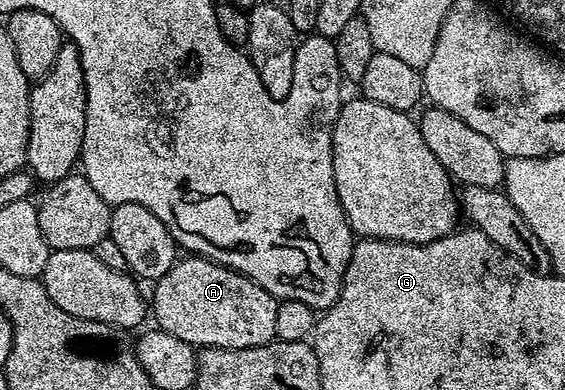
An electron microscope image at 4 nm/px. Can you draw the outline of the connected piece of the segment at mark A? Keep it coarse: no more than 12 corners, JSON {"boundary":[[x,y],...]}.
{"boundary":[[200,255],[154,284],[152,319],[196,349],[276,339],[279,300]]}

